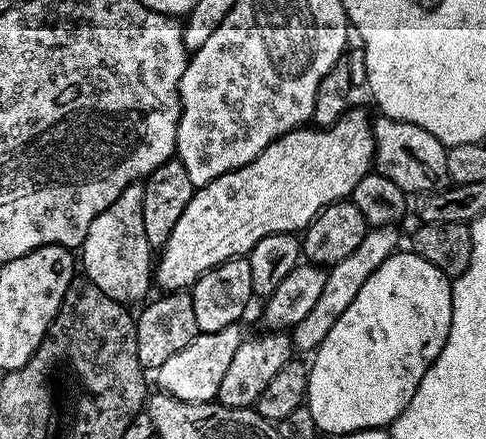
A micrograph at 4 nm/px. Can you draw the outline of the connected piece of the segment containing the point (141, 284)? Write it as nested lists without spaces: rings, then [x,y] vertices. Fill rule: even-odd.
[[[134,182],[88,228],[88,236],[84,236],[80,247],[80,270],[85,281],[96,284],[104,296],[123,304],[141,303],[152,286],[152,247],[148,244],[148,236],[144,236],[144,185]]]

